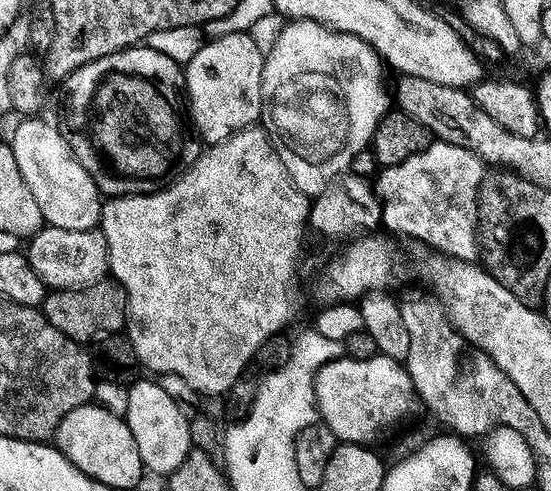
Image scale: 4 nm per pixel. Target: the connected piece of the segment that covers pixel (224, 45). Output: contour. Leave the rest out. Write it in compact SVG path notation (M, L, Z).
M250 33L226 34L220 38L204 41L203 47L185 64L187 79L187 101L189 103L189 118L197 131L198 137L204 143L214 144L223 142L239 130L254 126L260 121L263 113L263 75L264 51L259 51L257 43L251 39Z

